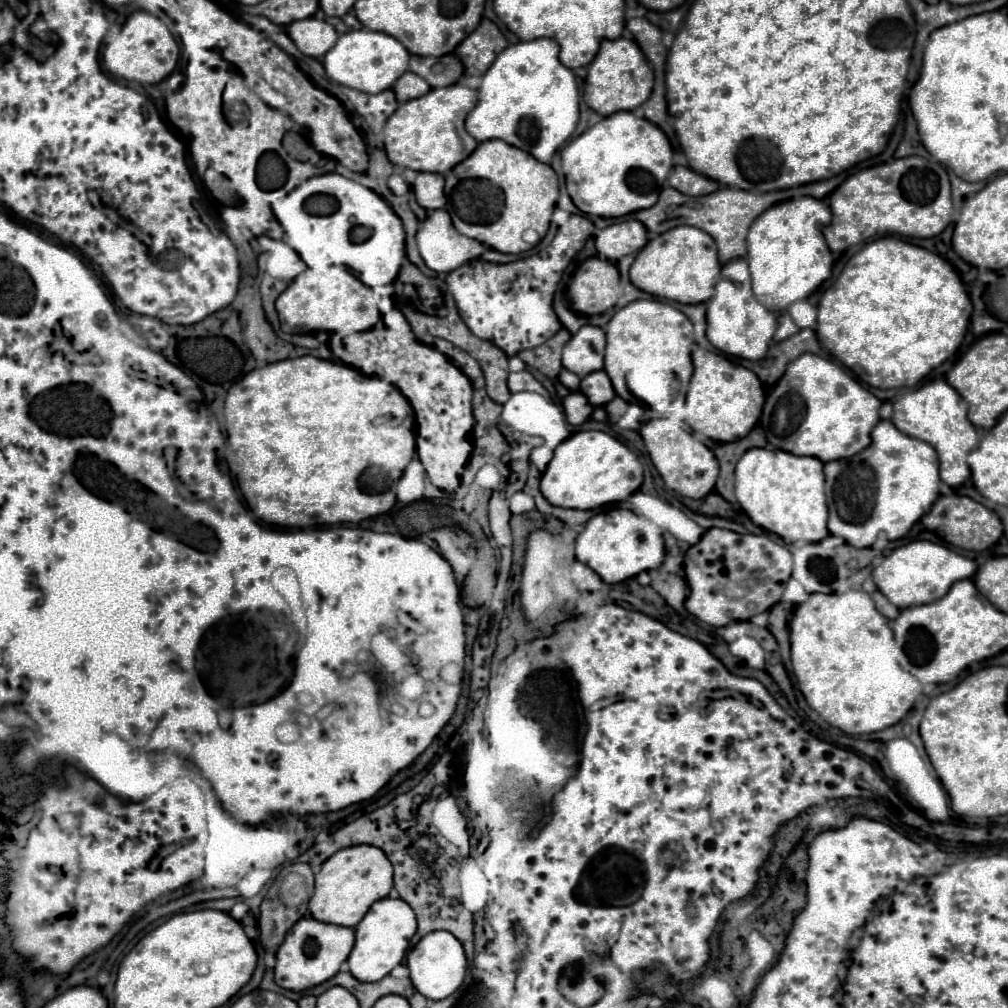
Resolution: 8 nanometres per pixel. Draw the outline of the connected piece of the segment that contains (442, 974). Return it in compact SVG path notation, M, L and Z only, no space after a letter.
M432 931L432 933L424 935L412 947L412 951L408 951L406 965L410 969L410 979L412 979L414 987L424 997L438 1001L438 999L452 995L462 985L468 963L466 963L466 955L464 955L464 947L462 947L462 943L458 943L458 939L454 939L454 935L450 935L448 931Z

